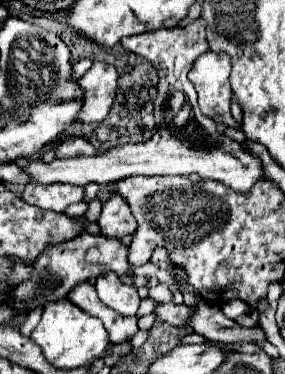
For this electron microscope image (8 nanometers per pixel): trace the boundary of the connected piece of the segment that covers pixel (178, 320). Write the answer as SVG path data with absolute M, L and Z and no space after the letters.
M157 304L153 314L157 322L167 322L171 326L183 326L185 320L189 318L189 312L193 312L193 308L185 306L185 304Z

